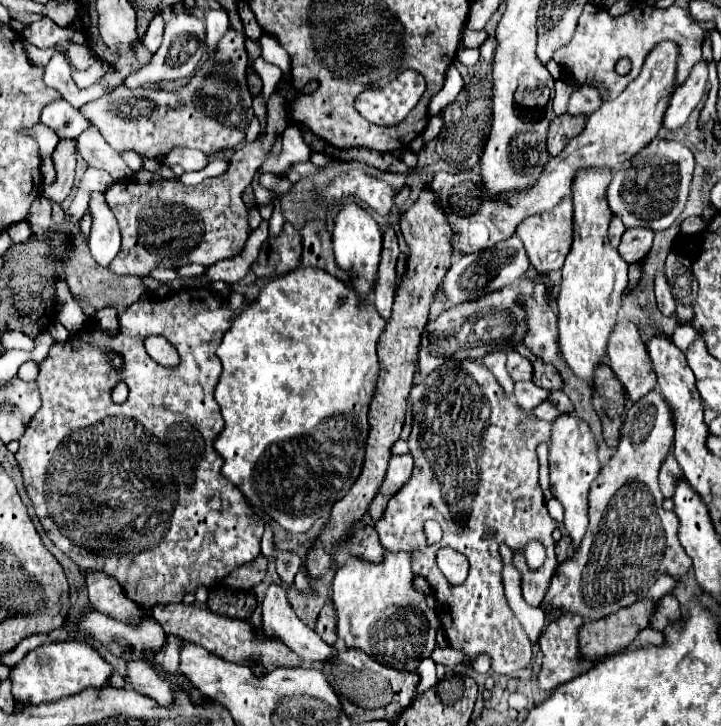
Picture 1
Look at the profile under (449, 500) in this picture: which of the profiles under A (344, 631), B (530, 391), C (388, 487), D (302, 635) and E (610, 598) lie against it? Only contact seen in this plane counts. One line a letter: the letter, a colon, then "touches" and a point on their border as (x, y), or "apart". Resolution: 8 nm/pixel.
A: touches (408, 554)
B: touches (519, 406)
C: touches (401, 488)
D: apart
E: touches (549, 584)

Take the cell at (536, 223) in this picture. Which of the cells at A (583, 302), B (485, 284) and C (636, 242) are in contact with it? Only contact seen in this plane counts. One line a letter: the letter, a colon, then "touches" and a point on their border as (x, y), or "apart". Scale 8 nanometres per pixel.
A: touches (572, 232)
B: touches (522, 243)
C: apart

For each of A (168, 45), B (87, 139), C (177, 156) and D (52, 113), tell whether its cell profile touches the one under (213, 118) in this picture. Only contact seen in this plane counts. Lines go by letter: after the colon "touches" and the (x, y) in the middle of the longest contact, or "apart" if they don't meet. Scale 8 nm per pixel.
A: touches (130, 87)
B: touches (105, 138)
C: touches (185, 147)
D: touches (84, 117)

